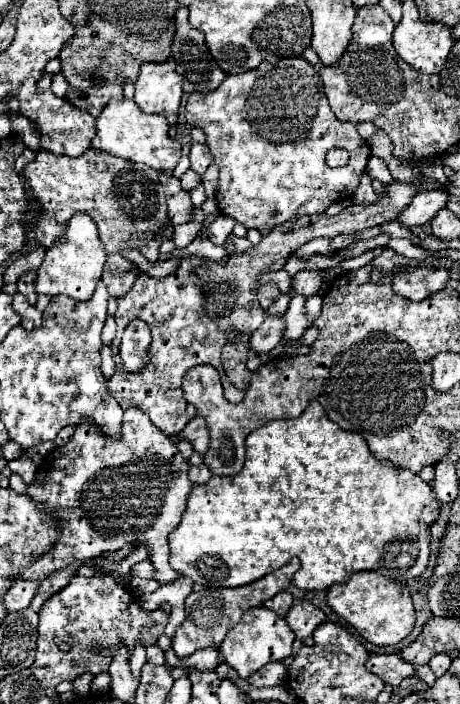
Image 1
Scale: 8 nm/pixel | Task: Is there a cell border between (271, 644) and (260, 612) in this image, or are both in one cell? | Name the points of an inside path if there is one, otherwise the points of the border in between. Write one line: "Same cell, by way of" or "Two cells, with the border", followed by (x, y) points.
Same cell, by way of (265, 628)

